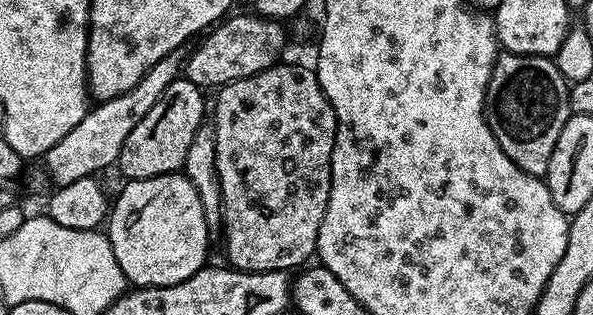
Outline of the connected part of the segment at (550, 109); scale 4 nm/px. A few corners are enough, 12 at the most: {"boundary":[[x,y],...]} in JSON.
{"boundary":[[499,54],[486,90],[492,137],[545,176],[570,89],[544,55]]}

